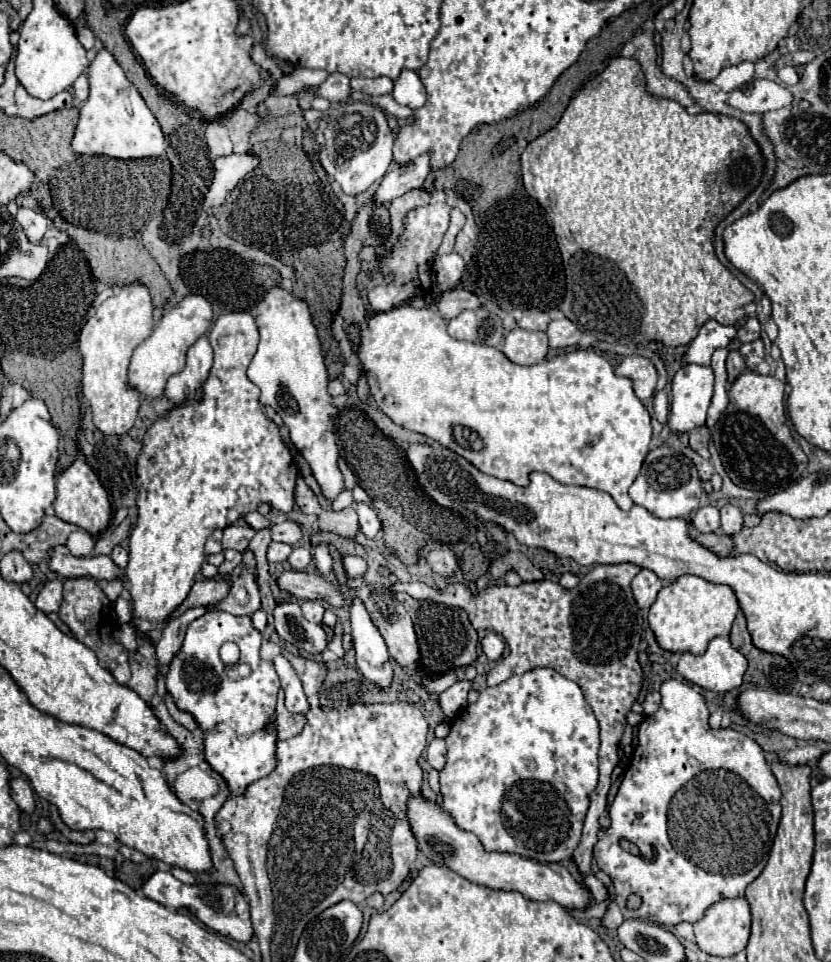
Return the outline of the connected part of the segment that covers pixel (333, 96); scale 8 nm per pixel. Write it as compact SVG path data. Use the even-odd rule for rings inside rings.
M329 73L329 79L321 83L321 87L313 87L313 91L307 91L317 97L325 97L333 103L343 103L351 97L351 79L341 73Z

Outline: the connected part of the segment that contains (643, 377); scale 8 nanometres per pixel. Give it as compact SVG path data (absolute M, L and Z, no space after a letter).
M629 355L617 365L617 375L633 381L633 391L641 401L647 401L655 393L657 371L653 363L641 355Z

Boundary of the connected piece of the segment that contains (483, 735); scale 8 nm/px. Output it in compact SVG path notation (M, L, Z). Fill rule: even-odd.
M541 667L541 669L531 669L523 675L515 675L497 687L487 687L479 693L477 703L469 705L457 717L457 721L451 725L451 731L445 737L445 741L447 741L449 753L447 753L447 765L439 773L441 775L441 795L443 795L441 805L445 811L451 813L451 817L455 819L455 823L461 829L471 831L479 837L485 851L517 853L517 855L523 855L523 857L529 857L529 859L535 859L541 863L561 863L573 855L573 851L581 839L583 819L585 819L585 813L589 807L589 793L597 785L597 751L599 751L599 723L597 723L591 707L583 699L583 693L577 683L573 683L571 679L565 679L563 675L559 675L553 669Z

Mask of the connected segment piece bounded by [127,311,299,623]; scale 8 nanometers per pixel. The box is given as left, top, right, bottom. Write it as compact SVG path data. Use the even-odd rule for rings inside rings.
M245 311L223 313L215 319L213 329L209 331L209 341L215 359L207 381L203 381L203 397L199 401L185 401L159 417L147 429L143 449L137 457L135 485L139 485L139 517L129 537L127 581L131 583L129 593L135 615L153 623L163 623L189 593L189 587L205 561L205 541L215 529L225 529L227 525L237 523L249 511L257 511L261 503L269 503L273 509L285 513L295 507L298 469L281 439L279 427L261 411L259 387L247 377L247 367L259 343L255 319Z

